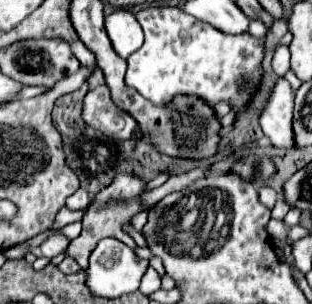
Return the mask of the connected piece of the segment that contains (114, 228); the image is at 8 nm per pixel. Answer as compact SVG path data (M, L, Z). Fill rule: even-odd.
M117 174L117 178L113 180L113 184L107 186L105 190L101 190L101 192L95 196L93 204L89 206L87 214L83 216L83 230L81 230L81 234L79 234L75 240L71 240L71 244L67 246L67 250L65 250L63 254L55 256L55 258L51 260L51 264L57 266L63 258L71 256L71 258L85 270L85 266L87 266L87 262L89 262L89 254L93 252L93 246L97 246L97 242L99 242L101 238L117 238L117 240L125 242L129 248L135 248L135 242L121 230L121 224L129 224L131 216L143 210L141 204L139 204L139 194L141 194L143 190L145 190L145 182L141 182L139 178L127 176L127 174Z

